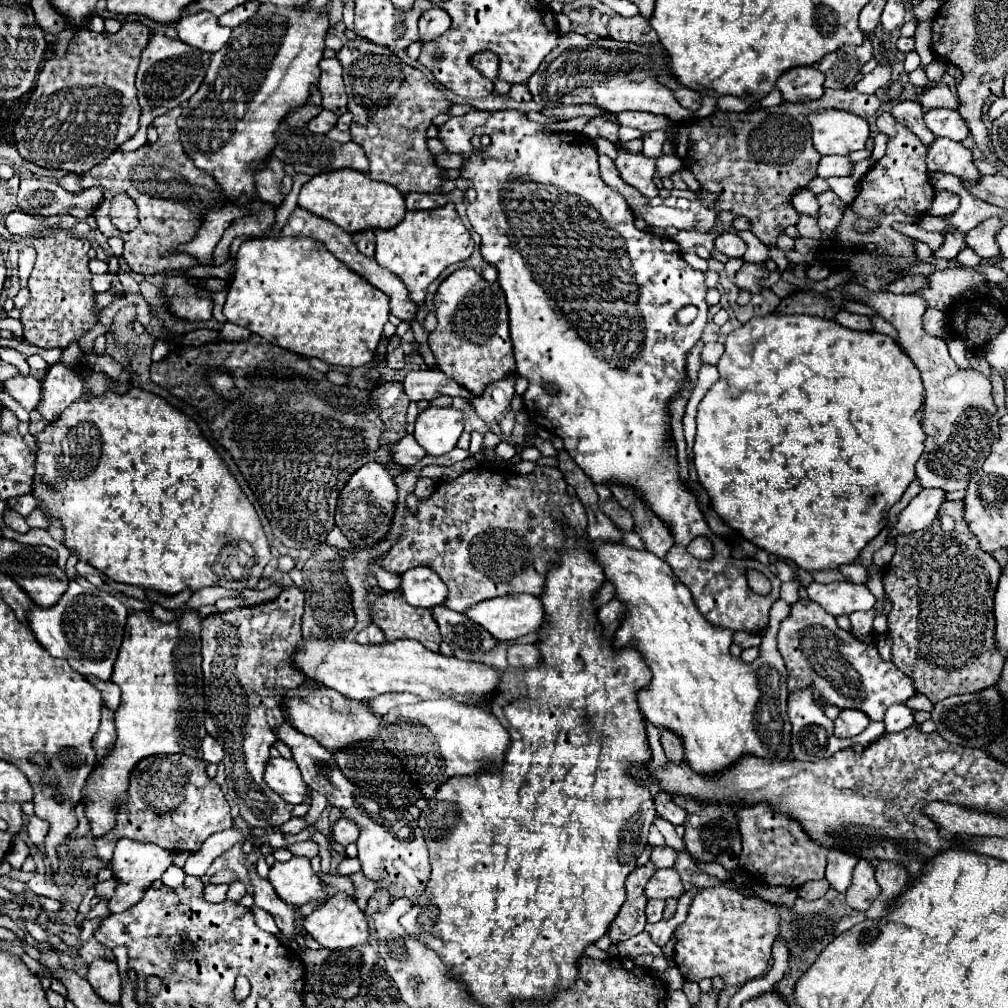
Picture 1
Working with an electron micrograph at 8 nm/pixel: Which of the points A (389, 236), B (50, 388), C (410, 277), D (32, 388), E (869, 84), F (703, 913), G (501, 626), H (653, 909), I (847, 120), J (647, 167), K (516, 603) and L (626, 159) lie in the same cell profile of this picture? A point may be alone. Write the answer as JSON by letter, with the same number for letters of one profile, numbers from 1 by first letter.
{"A":1,"B":2,"C":1,"D":3,"E":4,"F":5,"G":6,"H":7,"I":8,"J":9,"K":6,"L":9}

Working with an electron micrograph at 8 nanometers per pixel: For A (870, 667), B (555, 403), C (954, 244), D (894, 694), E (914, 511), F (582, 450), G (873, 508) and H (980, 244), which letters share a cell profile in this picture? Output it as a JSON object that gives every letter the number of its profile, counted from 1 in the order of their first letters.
{"A":1,"B":2,"C":3,"D":1,"E":4,"F":2,"G":5,"H":6}

